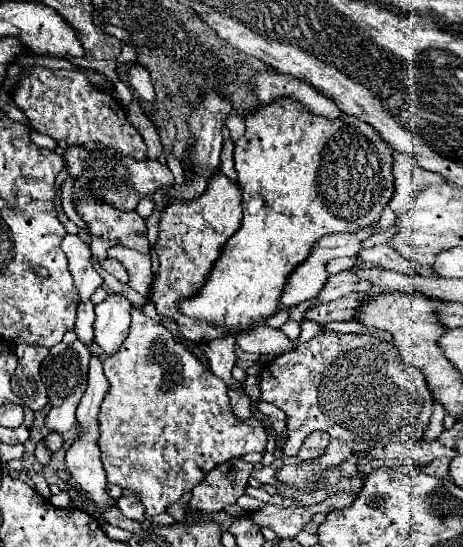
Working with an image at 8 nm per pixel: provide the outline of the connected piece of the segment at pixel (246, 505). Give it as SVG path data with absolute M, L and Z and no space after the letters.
M243 495L243 497L237 501L237 505L239 505L243 511L257 511L257 509L263 509L263 507L265 507L263 501L253 499L253 497L247 497L247 495Z

